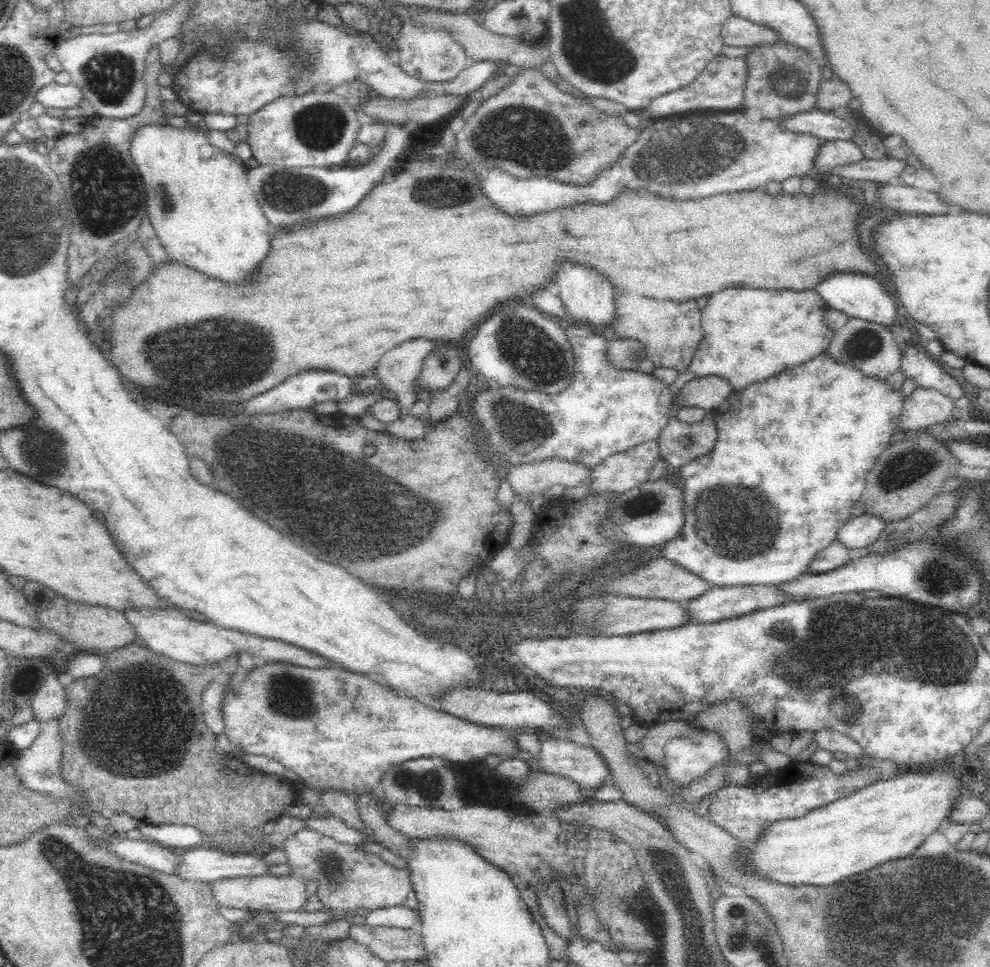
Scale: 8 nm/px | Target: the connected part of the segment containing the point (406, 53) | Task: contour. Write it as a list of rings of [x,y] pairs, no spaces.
[[[405,23],[397,38],[396,61],[400,66],[418,78],[423,83],[446,84],[452,82],[464,68],[470,59],[460,45],[446,33],[434,32],[434,29],[418,29],[410,23]]]

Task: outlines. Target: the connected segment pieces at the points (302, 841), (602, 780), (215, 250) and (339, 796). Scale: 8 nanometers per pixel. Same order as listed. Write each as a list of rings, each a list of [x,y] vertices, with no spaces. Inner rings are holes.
[[[306,828],[295,832],[281,846],[295,867],[292,873],[307,879],[317,879],[317,895],[324,907],[330,908],[386,908],[400,906],[411,892],[408,871],[382,861],[377,856],[355,846],[343,844]]]
[[[544,740],[536,758],[544,772],[569,778],[584,789],[596,790],[612,779],[609,762],[592,745],[586,747],[568,740]]]
[[[140,126],[134,142],[132,156],[138,165],[147,188],[150,220],[155,234],[172,262],[194,268],[207,278],[216,278],[228,286],[256,284],[262,274],[272,240],[271,226],[256,195],[246,180],[247,168],[237,158],[209,144],[203,131],[192,128],[177,129],[168,126]]]
[[[334,789],[320,791],[319,803],[322,803],[328,812],[339,818],[348,828],[352,828],[352,831],[360,833],[363,841],[372,839],[371,832],[358,814],[358,807],[356,806],[358,802],[355,800],[355,795],[347,795]]]

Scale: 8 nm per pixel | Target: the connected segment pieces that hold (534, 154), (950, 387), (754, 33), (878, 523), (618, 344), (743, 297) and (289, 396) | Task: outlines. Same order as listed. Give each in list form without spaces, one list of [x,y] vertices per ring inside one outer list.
[[[525,68],[514,84],[478,105],[456,134],[455,151],[476,170],[502,170],[512,178],[550,178],[580,187],[589,185],[617,163],[638,139],[639,132],[626,125],[620,113],[609,116],[590,103],[576,99],[556,88],[553,82],[534,68]]]
[[[900,340],[901,360],[898,371],[904,380],[913,380],[920,388],[934,389],[955,400],[964,395],[960,382],[945,371],[944,365],[930,354],[927,349],[914,347],[908,340]]]
[[[731,11],[724,23],[721,35],[723,43],[730,46],[745,46],[751,48],[771,47],[782,43],[781,34],[769,24],[761,24],[738,16]]]
[[[870,513],[860,516],[850,516],[839,530],[837,539],[850,548],[860,548],[873,545],[886,530],[890,520]]]
[[[608,338],[606,361],[610,368],[636,371],[638,365],[644,360],[645,351],[642,344],[630,339]]]
[[[726,288],[712,294],[707,304],[701,310],[703,341],[688,376],[676,376],[669,385],[674,395],[688,377],[716,376],[734,392],[743,391],[755,382],[822,356],[833,337],[833,330],[824,322],[828,303],[816,289]]]
[[[304,369],[296,374],[292,374],[271,388],[270,390],[250,397],[247,401],[242,402],[243,410],[250,414],[256,412],[272,412],[276,410],[292,410],[294,408],[309,408],[317,402],[337,401],[346,398],[350,393],[355,393],[351,377],[340,372],[324,369]]]

